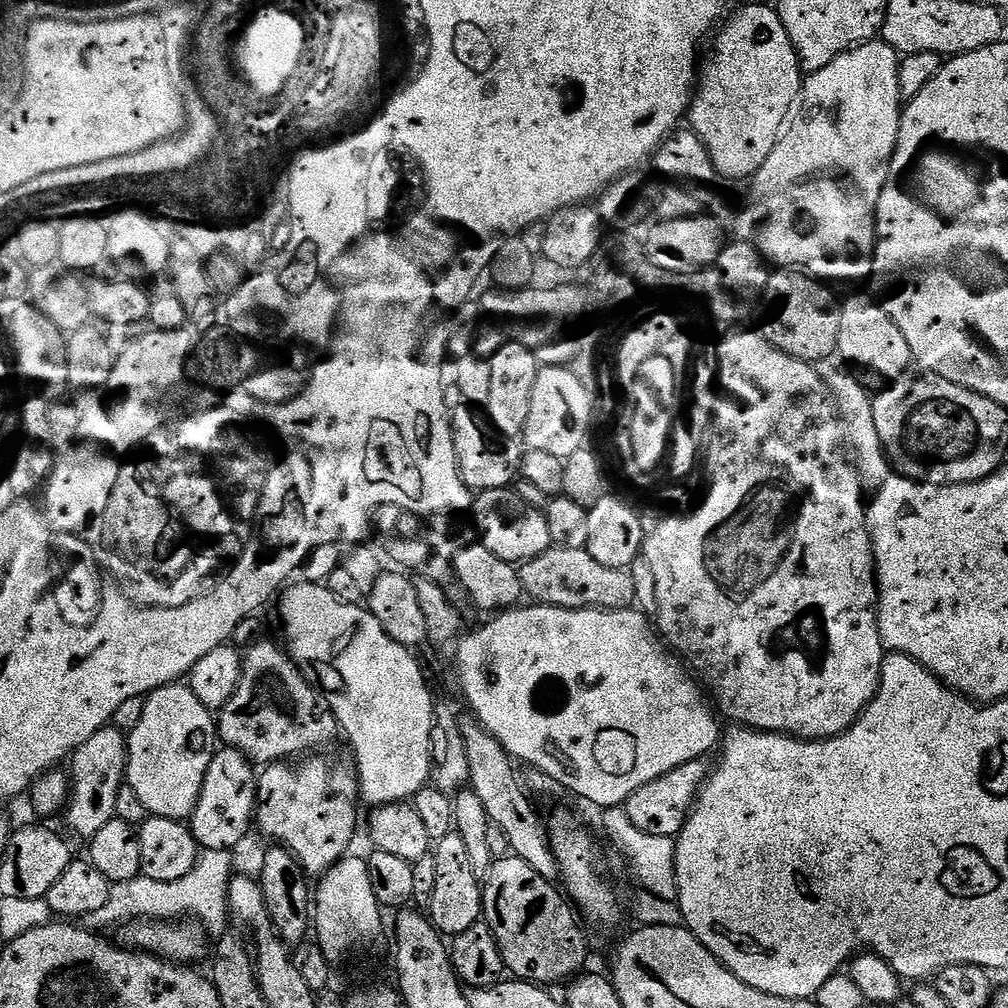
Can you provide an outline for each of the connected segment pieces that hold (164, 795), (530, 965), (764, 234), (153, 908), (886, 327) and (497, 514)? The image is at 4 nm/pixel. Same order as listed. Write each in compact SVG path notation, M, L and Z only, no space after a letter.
M187 683L167 684L148 693L142 718L138 726L134 726L134 730L127 733L127 737L126 783L138 793L142 806L146 806L146 810L153 816L187 821L202 794L202 782L206 778L206 770L210 770L212 757L218 751L218 720L213 709L202 706L202 702L198 702L198 694L194 694L194 690Z
M511 854L493 859L488 879L482 884L484 893L482 920L490 926L498 942L505 969L515 979L531 980L537 986L553 986L552 984L558 983L559 980L571 981L577 974L585 971L584 963L588 960L588 940L584 937L583 930L580 929L581 921L573 905L565 899L561 889L559 887L556 889L556 887L553 881L542 878L542 874L534 870L534 866L526 866L522 858Z
M877 38L868 40L864 44L858 44L854 48L848 49L847 52L838 54L838 58L834 58L834 62L830 62L830 66L822 66L822 70L811 73L803 81L800 90L800 99L798 107L795 109L794 115L791 117L790 123L787 125L786 131L781 135L780 141L774 146L774 150L770 150L770 158L766 158L766 162L762 162L762 166L757 170L756 175L751 177L750 185L752 189L748 192L748 205L744 208L744 213L740 216L740 236L739 239L745 244L753 244L764 257L765 261L771 262L773 265L779 266L784 270L799 270L808 273L810 276L816 277L821 282L833 282L832 280L865 280L867 281L872 275L872 259L876 253L876 211L878 210L878 198L882 194L882 190L888 181L888 174L892 170L892 155L896 149L898 142L898 130L900 129L900 114L902 111L902 97L900 94L900 83L898 82L898 74L900 73L901 57L889 44L885 44L883 39Z
M206 848L196 859L194 870L190 870L186 878L178 878L178 882L154 882L154 878L139 874L129 881L113 883L106 906L94 910L94 914L79 917L79 927L100 934L105 931L103 928L112 928L115 924L123 926L137 920L175 921L177 918L191 918L202 925L209 937L219 938L230 928L228 891L234 875L232 856L233 853L226 848Z
M852 296L841 303L838 326L839 359L861 368L868 376L877 376L883 382L898 380L911 369L908 367L913 367L912 351L910 346L906 346L906 338L902 338L902 330L898 330L890 314L886 314L883 303L869 296Z
M495 488L479 493L474 500L476 528L480 531L479 543L507 564L519 566L525 560L538 558L545 550L553 547L550 530L546 527L546 518L539 508L530 508L523 504L516 491L508 488Z

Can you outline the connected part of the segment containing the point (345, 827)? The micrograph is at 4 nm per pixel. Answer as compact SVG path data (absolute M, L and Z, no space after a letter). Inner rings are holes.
M312 754L296 763L273 762L256 782L255 827L288 849L312 878L323 876L349 855L356 836L356 803L362 800L355 759L348 754L324 755L328 754Z

